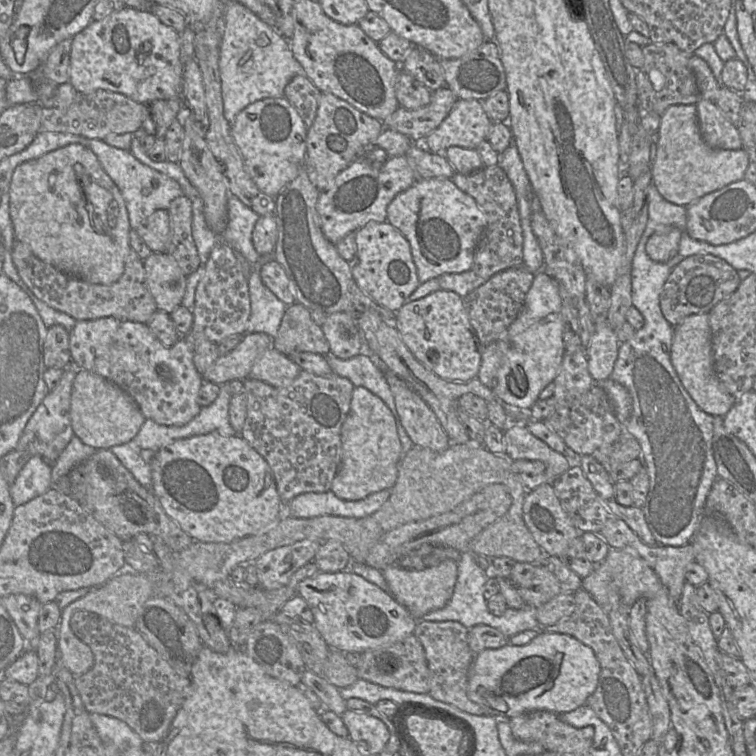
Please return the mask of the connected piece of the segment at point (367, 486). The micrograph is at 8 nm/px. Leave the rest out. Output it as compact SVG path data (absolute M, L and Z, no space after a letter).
M354 387L350 410L341 426L341 461L331 484L340 499L358 501L375 492L391 489L401 461L401 442L395 419L387 405L364 387Z

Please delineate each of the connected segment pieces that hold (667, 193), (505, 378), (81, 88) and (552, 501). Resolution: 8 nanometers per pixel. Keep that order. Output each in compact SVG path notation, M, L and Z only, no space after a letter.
M696 104L669 106L661 115L657 155L651 165L652 182L661 196L687 207L699 198L744 178L750 163L746 151L714 149L703 140L698 127Z
M544 271L534 275L524 305L507 332L497 341L484 347L477 379L488 387L502 404L529 411L540 392L557 376L564 354L562 299L558 283Z
M127 6L102 20L93 19L71 39L68 82L77 93L91 93L97 89L105 89L124 94L146 105L159 99L181 98L184 64L180 59L180 34L162 23L151 11Z
M551 483L527 491L523 503L523 520L535 542L549 556L562 557L570 543L581 534L572 518L561 506Z

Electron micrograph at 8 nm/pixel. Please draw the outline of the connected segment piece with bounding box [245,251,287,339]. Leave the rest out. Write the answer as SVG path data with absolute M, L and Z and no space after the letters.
M274 251L273 254L262 255L251 266L248 278L250 317L245 332L262 332L273 339L277 335L287 305L262 283L260 270L265 263L272 260L274 260Z

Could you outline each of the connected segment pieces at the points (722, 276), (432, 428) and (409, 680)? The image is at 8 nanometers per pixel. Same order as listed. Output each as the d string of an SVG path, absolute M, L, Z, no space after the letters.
M695 254L678 263L668 276L660 293L660 309L664 318L677 326L692 314L706 313L729 297L741 280L737 271L723 259L711 254Z
M388 370L384 375L400 422L413 444L435 451L446 450L452 442L431 408L403 379Z
M414 634L391 645L362 652L356 669L359 679L384 687L420 694L428 694L430 690L430 670L425 651Z

